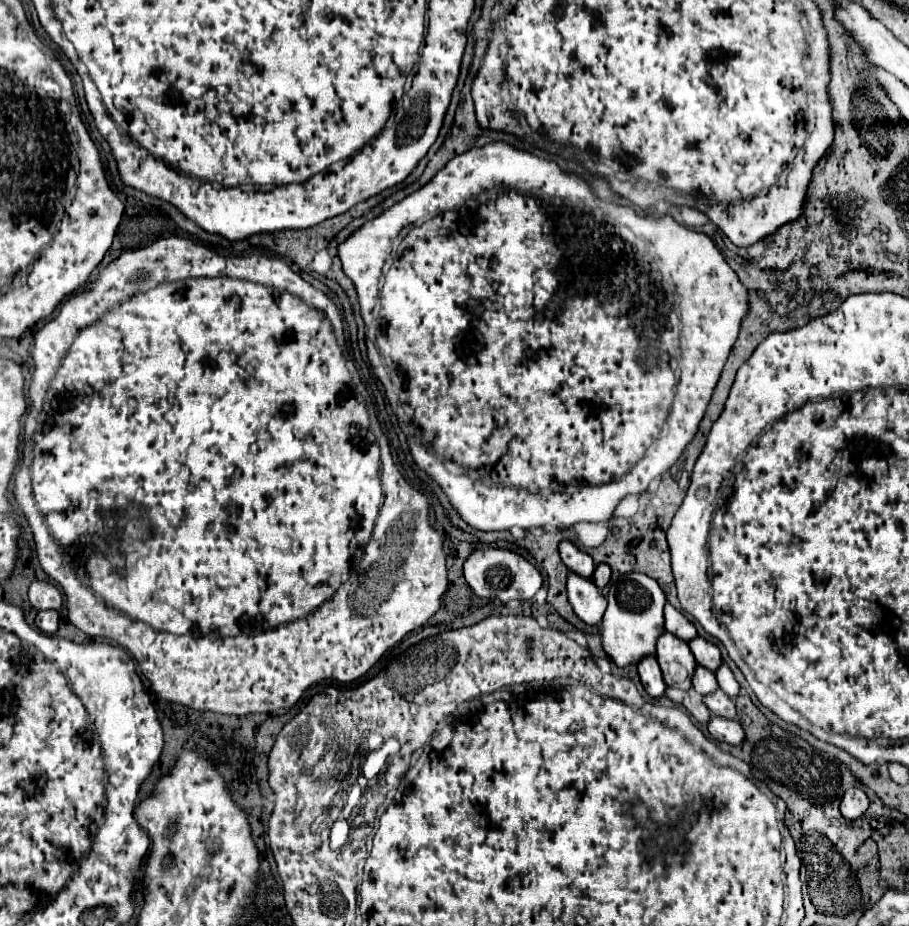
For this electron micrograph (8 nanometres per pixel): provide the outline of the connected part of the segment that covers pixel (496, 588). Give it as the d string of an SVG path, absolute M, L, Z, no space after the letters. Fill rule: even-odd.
M482 548L474 550L464 562L464 578L480 598L498 598L500 602L508 600L532 600L542 586L540 572L520 554L506 548Z

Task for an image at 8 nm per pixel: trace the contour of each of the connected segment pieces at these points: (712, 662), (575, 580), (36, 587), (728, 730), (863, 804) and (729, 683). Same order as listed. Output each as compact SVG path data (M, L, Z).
M696 636L694 640L688 642L688 646L690 646L690 650L692 650L692 654L694 654L694 658L696 658L696 662L698 662L700 666L704 666L704 668L708 668L708 670L716 670L716 668L722 664L720 650L718 650L718 646L714 646L712 642Z
M568 572L568 600L580 620L586 624L600 624L604 610L606 610L606 598L596 588L592 580L586 580L578 576L576 572Z
M42 580L32 582L28 596L30 596L30 604L36 610L48 610L48 608L60 610L60 606L62 606L60 590L56 584L50 584L50 582L42 582Z
M712 714L710 720L706 722L706 728L712 734L712 738L716 738L720 742L728 742L728 744L742 744L744 742L744 730L738 720L726 720L722 716Z
M848 788L840 802L840 812L848 820L860 818L868 808L868 796L860 788Z
M722 664L722 666L716 670L716 680L718 680L718 686L720 686L730 698L734 698L734 696L738 694L740 686L738 686L738 682L734 680L734 674L732 674L732 670L730 670L726 664Z

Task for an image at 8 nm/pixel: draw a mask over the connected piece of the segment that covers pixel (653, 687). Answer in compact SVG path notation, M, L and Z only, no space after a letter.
M646 656L646 660L638 662L638 674L640 674L640 682L644 686L644 690L650 696L660 696L664 694L664 680L662 680L662 672L660 666L656 662L656 656Z

